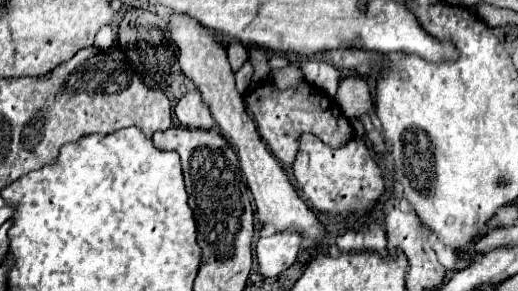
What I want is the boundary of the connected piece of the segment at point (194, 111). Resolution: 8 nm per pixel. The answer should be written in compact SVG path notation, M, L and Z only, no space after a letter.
M188 92L178 104L176 104L176 116L184 128L198 128L198 130L210 130L214 126L214 120L210 116L210 110L202 104L200 92Z

